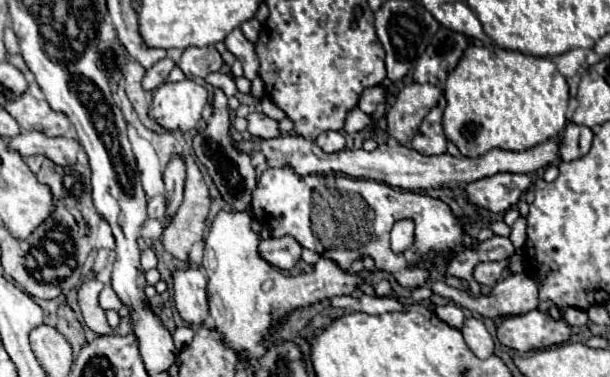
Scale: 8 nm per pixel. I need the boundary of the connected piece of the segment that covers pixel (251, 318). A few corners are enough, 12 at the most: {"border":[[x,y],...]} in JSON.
{"border":[[220,211],[206,237],[210,315],[246,361],[270,321],[362,279],[320,257],[286,277],[260,259],[250,211]]}

